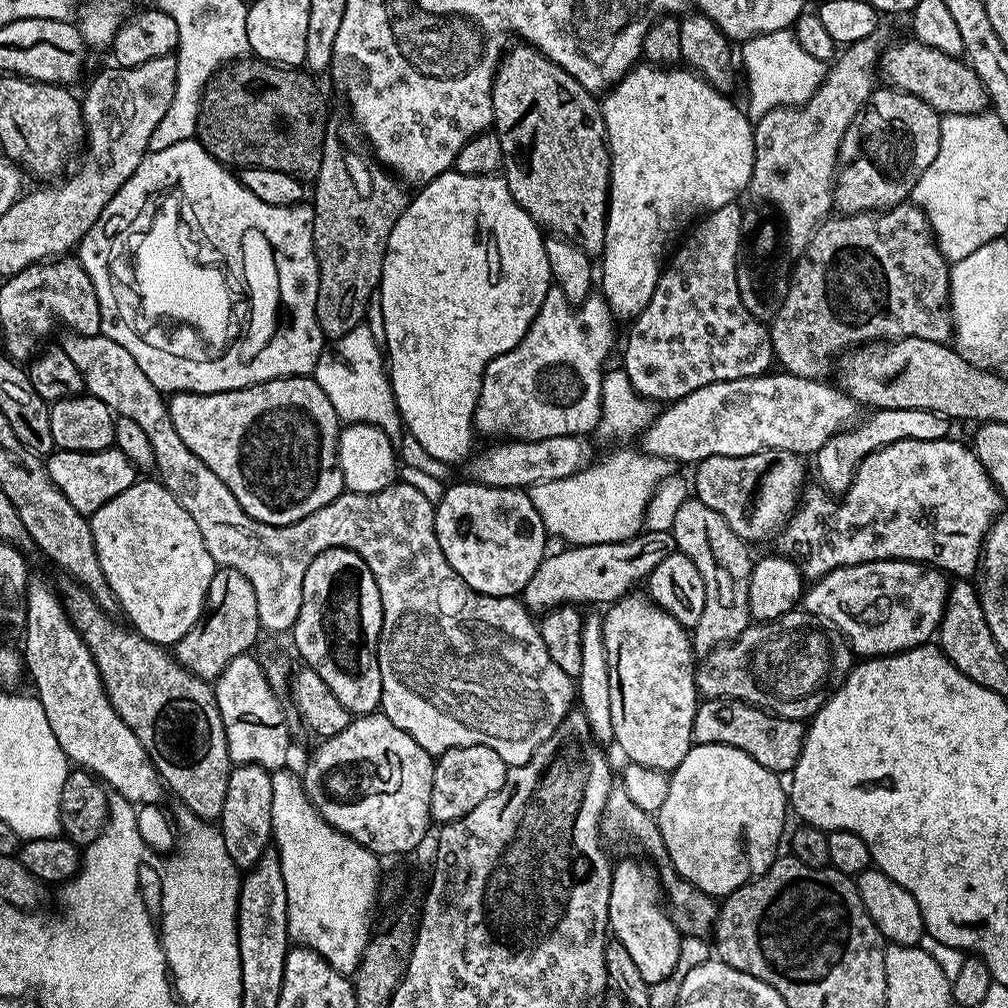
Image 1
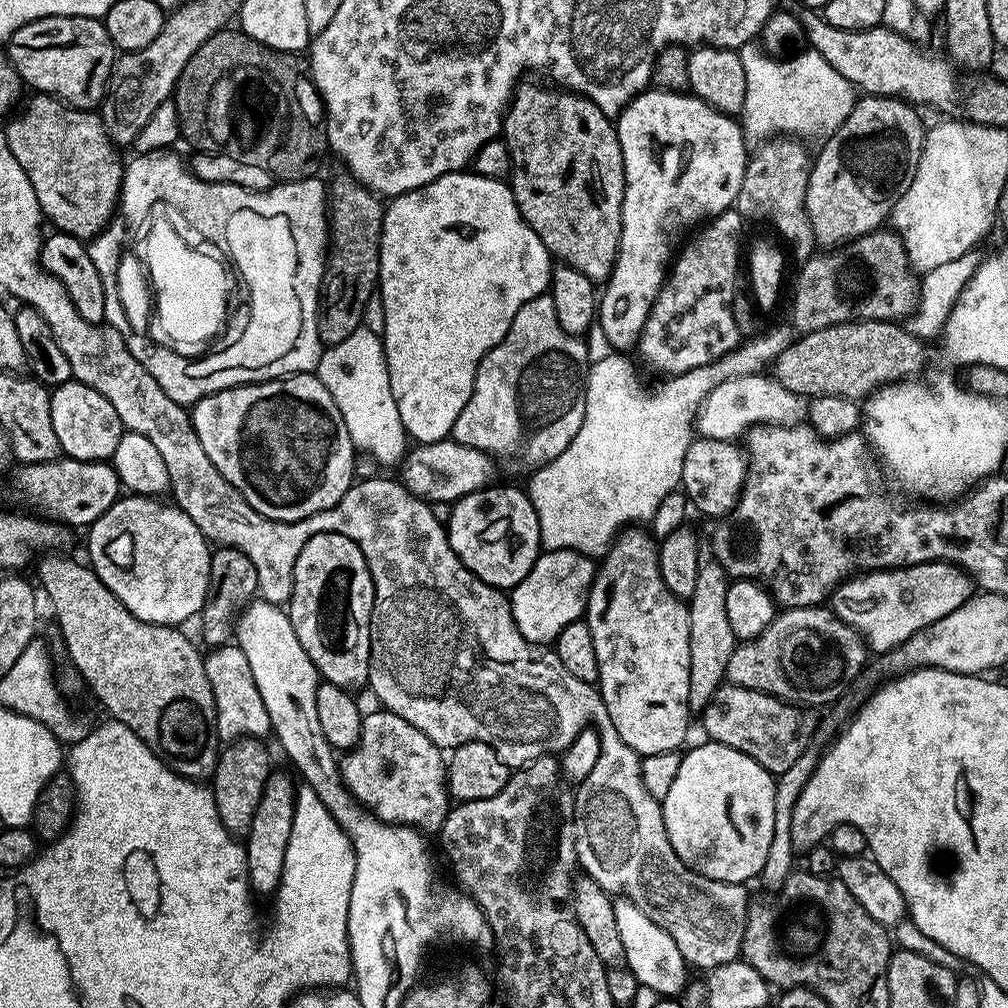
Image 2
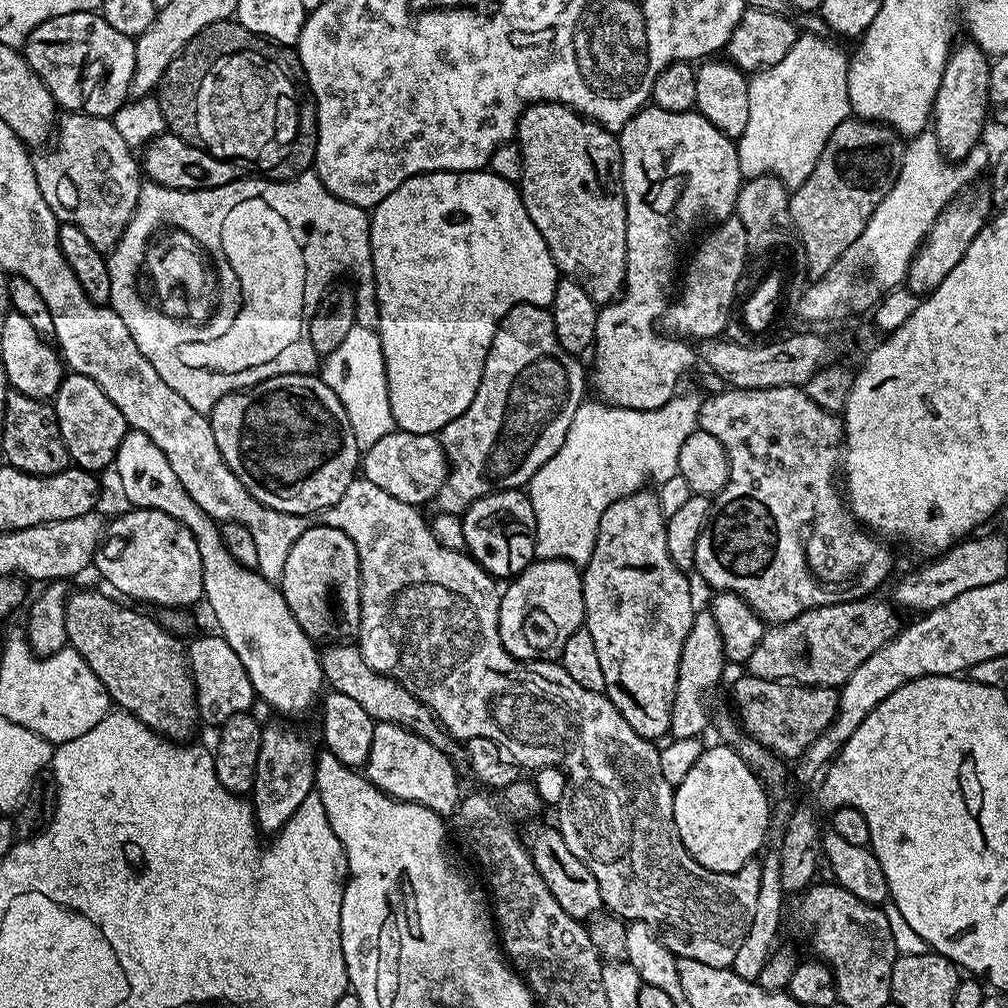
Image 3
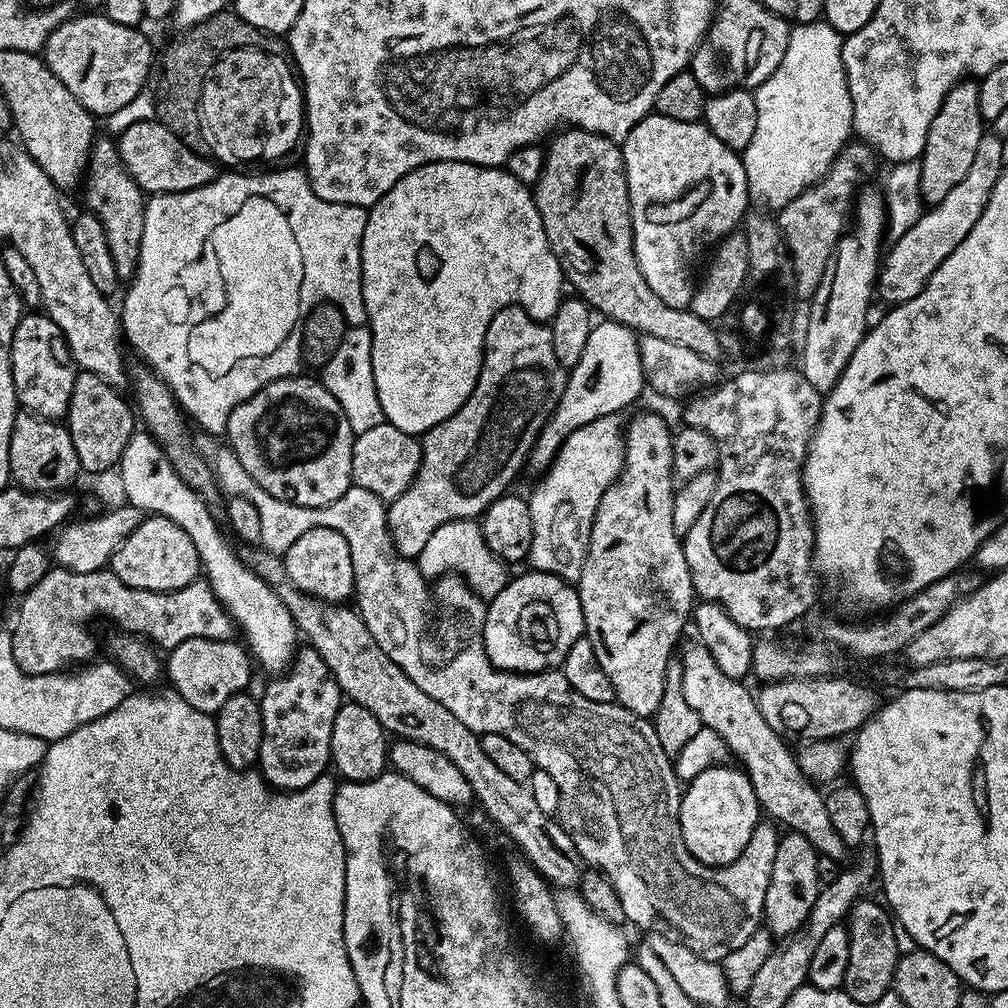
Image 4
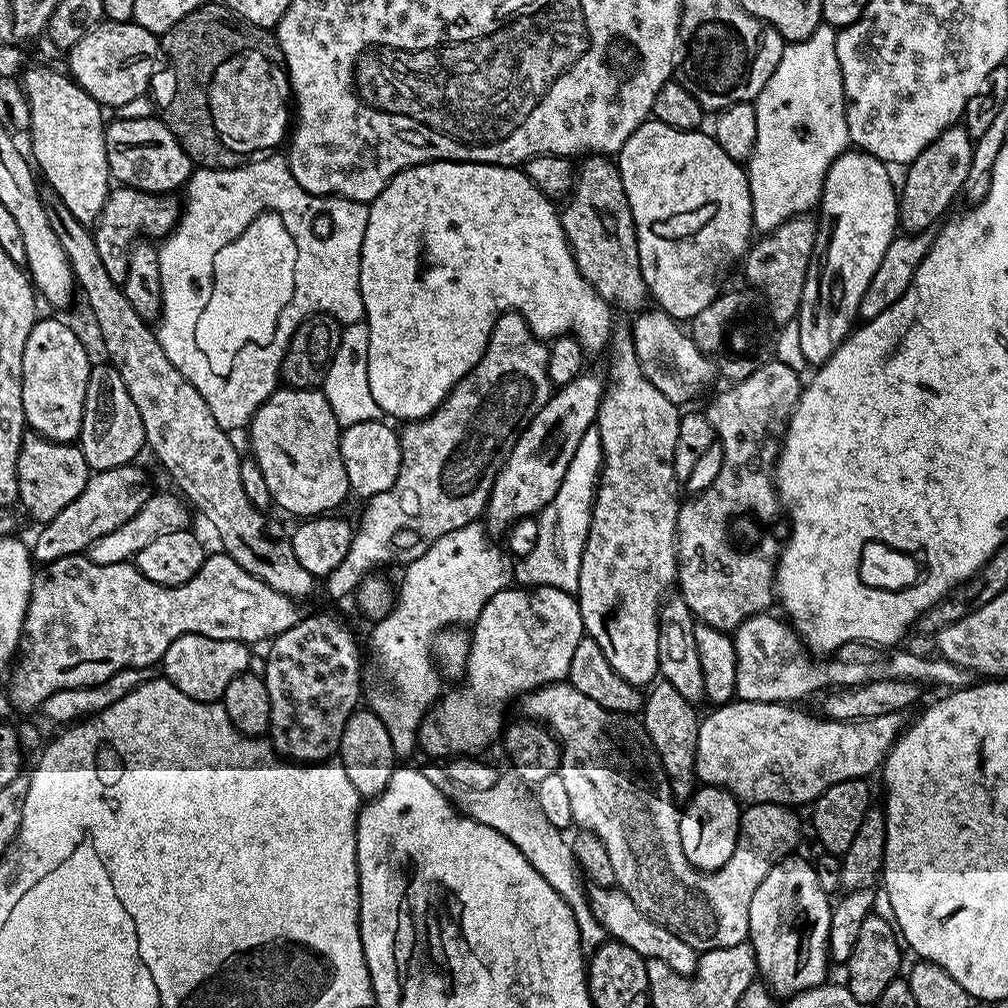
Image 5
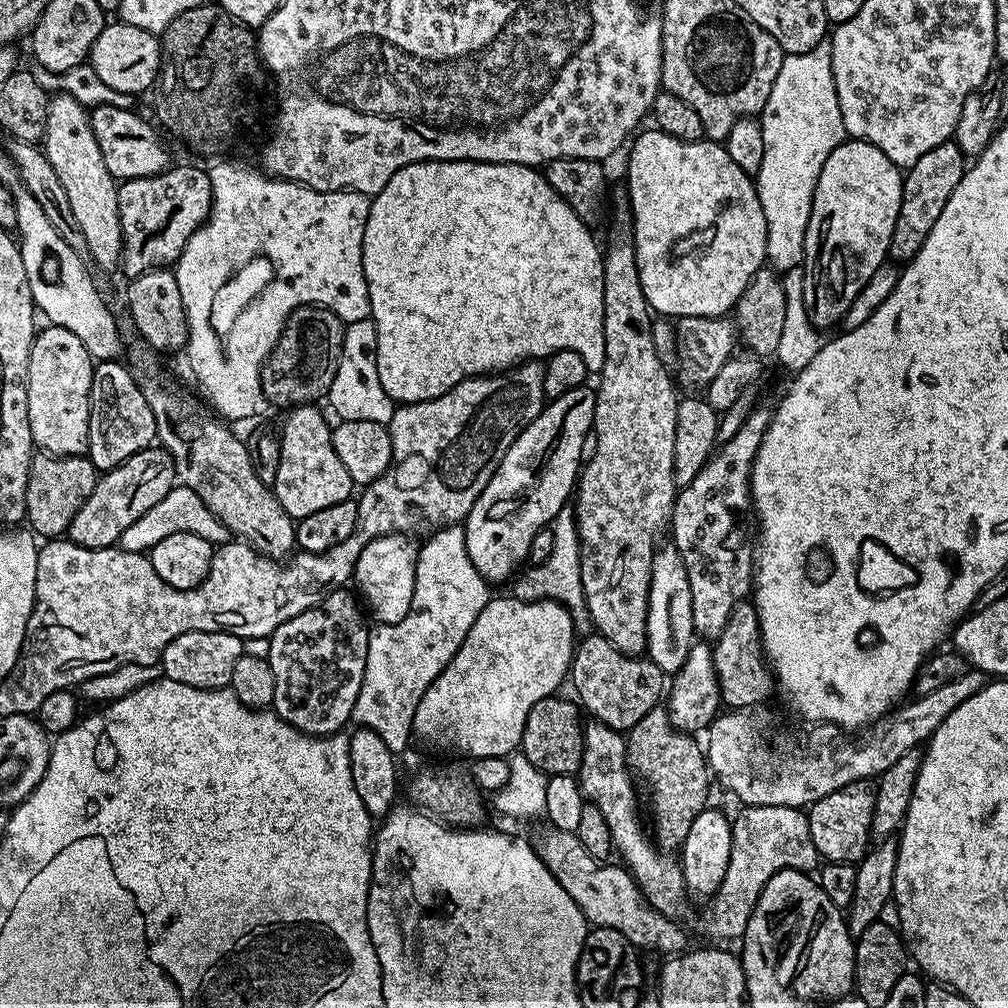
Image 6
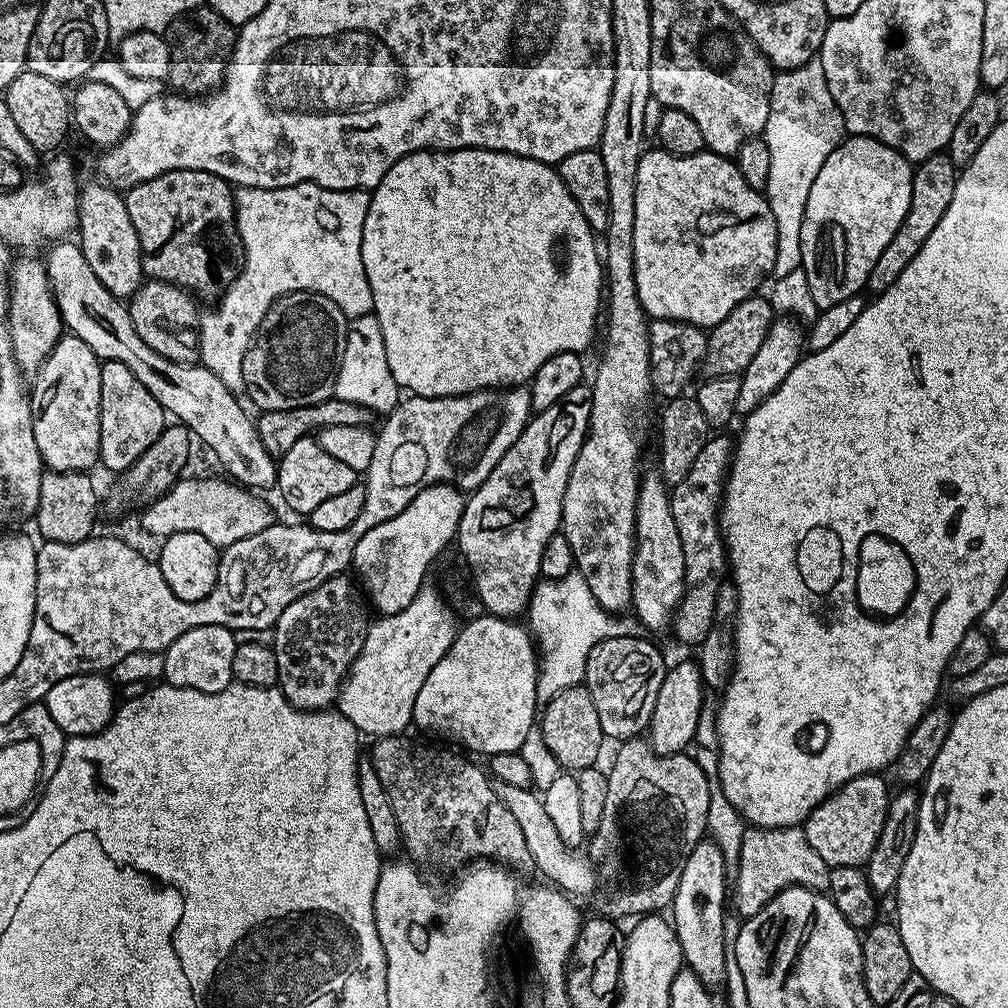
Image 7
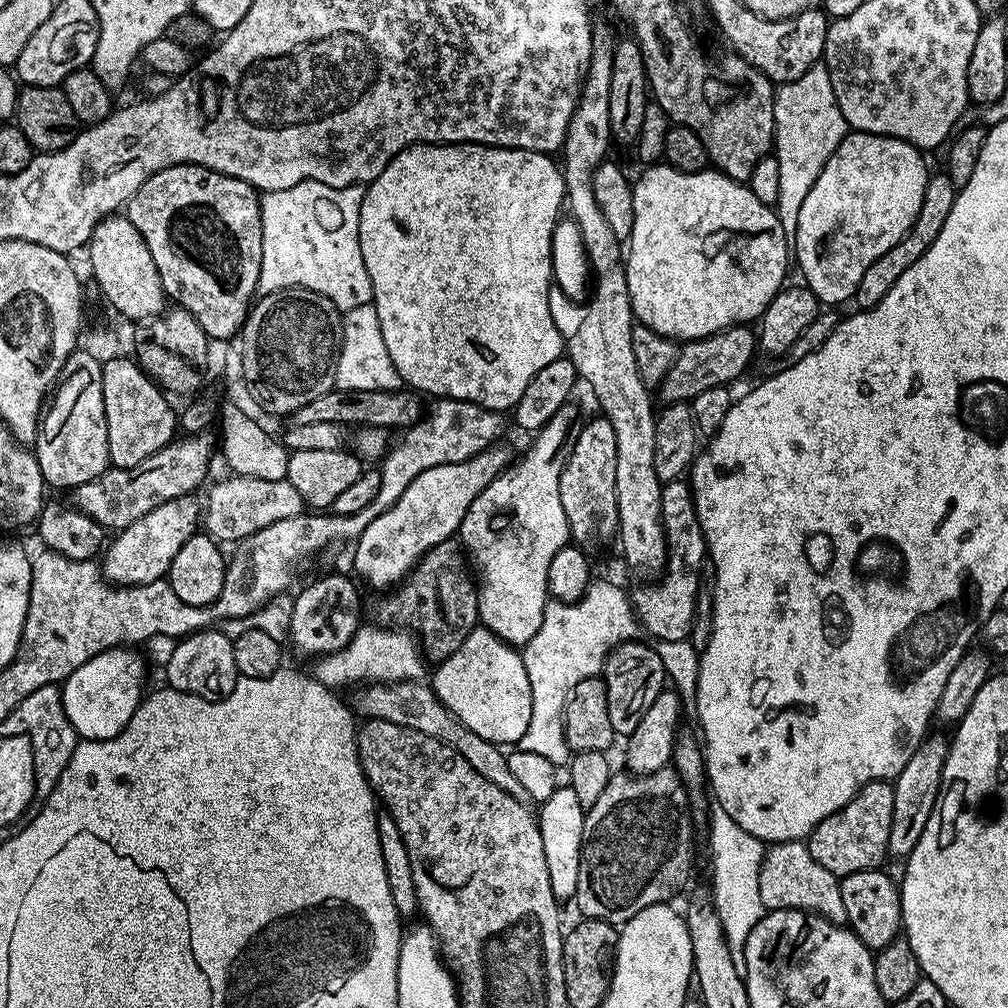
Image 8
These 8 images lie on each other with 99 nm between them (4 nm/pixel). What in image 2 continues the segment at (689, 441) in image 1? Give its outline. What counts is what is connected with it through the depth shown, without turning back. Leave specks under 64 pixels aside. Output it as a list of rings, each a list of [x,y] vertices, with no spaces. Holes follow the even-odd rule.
[[[771,375],[735,376],[710,390],[696,414],[694,428],[700,436],[736,442],[758,424],[799,424],[807,414],[805,397],[791,392]]]

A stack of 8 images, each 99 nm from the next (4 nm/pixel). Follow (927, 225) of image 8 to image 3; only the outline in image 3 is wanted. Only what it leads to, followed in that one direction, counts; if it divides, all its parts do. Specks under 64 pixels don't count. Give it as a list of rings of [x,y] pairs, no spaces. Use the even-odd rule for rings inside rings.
[[[975,42],[957,43],[946,62],[942,86],[938,86],[934,109],[934,133],[940,143],[943,155],[948,160],[964,160],[981,143],[984,119],[990,116],[990,70],[992,65],[988,53],[983,52]]]

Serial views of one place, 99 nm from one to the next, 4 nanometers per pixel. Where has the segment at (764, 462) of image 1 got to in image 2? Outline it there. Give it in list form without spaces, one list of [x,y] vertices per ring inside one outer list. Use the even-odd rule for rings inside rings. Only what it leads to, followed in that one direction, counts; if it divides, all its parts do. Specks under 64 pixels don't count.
[[[700,436],[693,439],[686,450],[686,462],[682,462],[682,491],[687,503],[692,504],[704,516],[724,518],[740,501],[740,491],[748,476],[748,458],[739,443],[730,440],[714,440]]]

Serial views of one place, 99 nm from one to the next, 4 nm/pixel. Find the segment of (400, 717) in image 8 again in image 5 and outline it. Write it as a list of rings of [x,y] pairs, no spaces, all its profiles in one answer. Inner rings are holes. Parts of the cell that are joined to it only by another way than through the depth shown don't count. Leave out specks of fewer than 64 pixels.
[[[593,887],[587,893],[587,897],[594,918],[598,918],[598,922],[611,939],[620,940],[626,946],[630,946],[630,950],[638,950],[638,954],[647,961],[666,962],[666,966],[670,966],[670,970],[683,976],[690,976],[695,972],[698,959],[696,949],[686,946],[686,942],[682,942],[682,938],[678,938],[678,934],[670,934],[670,930],[666,930],[666,926],[662,926],[651,920],[646,914],[642,914],[642,910],[638,910],[638,906],[634,906],[634,902],[630,902],[630,898],[620,888]]]

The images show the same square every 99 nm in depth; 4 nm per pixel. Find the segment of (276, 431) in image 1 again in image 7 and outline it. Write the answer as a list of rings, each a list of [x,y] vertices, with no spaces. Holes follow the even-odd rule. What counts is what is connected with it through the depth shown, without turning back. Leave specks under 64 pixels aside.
[[[311,435],[294,442],[294,446],[290,446],[290,450],[286,450],[286,454],[278,460],[276,484],[278,489],[280,488],[281,498],[288,503],[288,508],[292,512],[301,512],[301,514],[313,512],[320,503],[335,498],[337,494],[343,494],[356,483],[358,483],[358,473],[350,470],[346,462],[338,462],[338,458],[330,458],[330,454],[322,450],[319,439]]]

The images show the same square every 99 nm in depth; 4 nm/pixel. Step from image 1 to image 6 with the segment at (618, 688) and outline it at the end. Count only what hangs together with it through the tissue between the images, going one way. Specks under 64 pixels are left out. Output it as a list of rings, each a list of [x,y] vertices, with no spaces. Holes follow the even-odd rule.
[[[627,187],[611,189],[610,208],[612,204],[612,233],[608,236],[608,248],[603,249],[604,254],[604,289],[602,290],[602,306],[604,307],[604,337],[606,338],[606,362],[598,373],[600,388],[595,389],[596,413],[592,419],[594,429],[594,444],[596,449],[591,449],[590,455],[583,461],[580,475],[574,489],[574,515],[576,517],[576,529],[580,535],[580,577],[582,578],[582,590],[584,591],[584,606],[588,609],[588,620],[593,624],[599,635],[606,637],[619,652],[628,656],[639,656],[646,649],[646,610],[648,609],[648,595],[650,594],[650,566],[658,547],[660,535],[665,535],[672,518],[672,503],[676,501],[677,487],[674,482],[674,426],[678,418],[677,385],[668,377],[669,369],[660,360],[654,346],[654,336],[651,333],[654,321],[653,314],[648,313],[650,296],[645,285],[640,283],[638,274],[638,262],[636,261],[636,242],[632,238],[632,203],[628,197]]]

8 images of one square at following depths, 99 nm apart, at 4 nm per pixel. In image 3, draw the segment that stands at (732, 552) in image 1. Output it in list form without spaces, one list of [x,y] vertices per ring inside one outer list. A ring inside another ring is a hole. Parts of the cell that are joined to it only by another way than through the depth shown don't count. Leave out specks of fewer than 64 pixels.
[[[697,611],[692,619],[690,634],[686,634],[686,642],[682,642],[682,658],[678,658],[678,686],[674,688],[674,710],[670,712],[669,733],[675,738],[686,739],[699,737],[710,728],[708,708],[704,699],[708,691],[720,680],[724,672],[724,643],[722,634],[718,634],[718,622],[714,622],[711,611]]]

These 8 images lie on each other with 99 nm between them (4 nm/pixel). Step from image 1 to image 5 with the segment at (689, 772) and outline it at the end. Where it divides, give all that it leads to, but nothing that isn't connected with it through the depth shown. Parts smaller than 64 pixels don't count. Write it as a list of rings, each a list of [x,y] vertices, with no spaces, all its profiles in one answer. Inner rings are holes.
[[[704,786],[692,793],[686,807],[680,813],[682,850],[701,872],[716,872],[730,862],[730,854],[734,854],[740,833],[742,804],[724,788]]]

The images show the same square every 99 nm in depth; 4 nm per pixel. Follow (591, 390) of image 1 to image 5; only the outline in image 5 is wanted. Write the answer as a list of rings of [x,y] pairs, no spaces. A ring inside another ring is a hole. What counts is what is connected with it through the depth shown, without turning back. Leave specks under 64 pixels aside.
[[[514,311],[501,314],[494,322],[490,342],[474,370],[463,376],[452,387],[452,393],[428,416],[405,423],[399,429],[402,450],[400,473],[390,490],[367,497],[365,504],[368,505],[360,518],[360,528],[358,524],[355,529],[346,558],[326,577],[328,592],[334,599],[351,597],[365,576],[379,569],[376,568],[379,564],[408,565],[422,557],[442,535],[479,521],[485,515],[494,478],[498,478],[522,430],[530,426],[530,422],[554,394],[547,362],[548,344],[532,333],[526,318]]]

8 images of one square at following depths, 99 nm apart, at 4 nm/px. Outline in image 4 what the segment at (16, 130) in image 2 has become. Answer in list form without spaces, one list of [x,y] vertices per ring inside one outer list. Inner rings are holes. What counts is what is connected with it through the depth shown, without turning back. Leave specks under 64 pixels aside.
[[[97,139],[92,145],[92,153],[88,156],[88,167],[82,177],[83,207],[93,212],[102,222],[106,230],[106,242],[110,246],[110,258],[114,258],[116,272],[120,275],[121,281],[128,282],[136,274],[140,257],[146,193],[127,172],[119,156],[117,141],[108,139],[111,140]]]

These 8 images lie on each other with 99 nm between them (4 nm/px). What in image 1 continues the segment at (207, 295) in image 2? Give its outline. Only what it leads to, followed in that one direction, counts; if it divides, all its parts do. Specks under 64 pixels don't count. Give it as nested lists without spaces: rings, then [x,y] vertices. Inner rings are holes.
[[[195,138],[174,142],[174,146],[166,146],[166,150],[144,155],[138,170],[134,170],[122,190],[118,190],[118,194],[106,202],[106,210],[102,210],[98,222],[94,222],[92,229],[80,241],[78,259],[86,274],[90,274],[90,282],[94,282],[94,290],[98,294],[98,306],[102,310],[101,333],[118,342],[122,350],[128,351],[134,362],[142,366],[142,374],[146,374],[146,378],[150,378],[150,382],[154,382],[162,393],[229,392],[235,388],[249,388],[251,384],[277,380],[279,376],[312,376],[320,352],[326,347],[326,337],[316,317],[318,266],[312,237],[311,207],[303,203],[270,206],[270,202],[262,202],[262,198],[250,194],[250,190],[240,184],[239,175],[231,167],[213,158]],[[148,192],[152,212],[146,228],[140,230],[142,234],[134,242],[128,240],[120,250],[114,246],[114,252],[108,258],[106,238],[134,218]],[[220,240],[246,242],[250,282],[236,278]],[[252,296],[256,298],[260,320],[246,320],[242,318],[242,312],[238,312],[242,306],[254,306]],[[132,306],[138,306],[150,314],[184,318],[186,322],[164,328],[164,332],[176,332],[182,328],[190,330],[202,342],[206,358],[192,360],[192,336],[184,336],[188,338],[184,340],[184,356],[150,350],[146,344],[134,338],[128,326],[118,318],[118,314],[130,310]]]

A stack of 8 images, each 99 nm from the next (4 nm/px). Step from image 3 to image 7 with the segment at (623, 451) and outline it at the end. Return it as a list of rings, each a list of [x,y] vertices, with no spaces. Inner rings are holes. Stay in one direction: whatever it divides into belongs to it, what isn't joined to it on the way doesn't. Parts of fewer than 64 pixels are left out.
[[[570,571],[557,580],[541,579],[532,591],[526,609],[527,627],[538,645],[540,677],[536,683],[537,701],[552,700],[562,690],[583,684],[590,650],[598,642],[619,636],[639,636],[642,629],[635,619],[607,612],[590,594],[590,586],[578,571]]]

